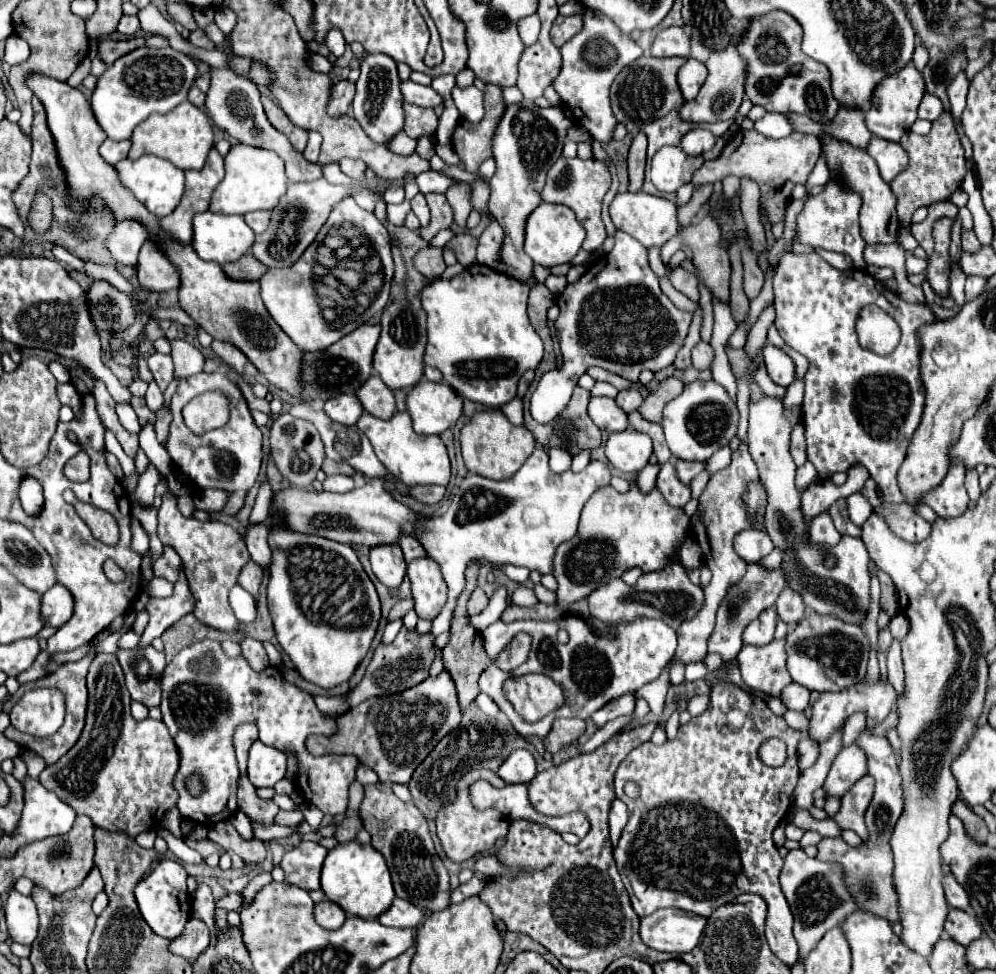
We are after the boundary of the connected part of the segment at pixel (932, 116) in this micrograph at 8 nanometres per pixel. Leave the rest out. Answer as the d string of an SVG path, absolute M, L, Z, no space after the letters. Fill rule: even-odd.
M925 92L925 96L923 96L921 106L919 106L917 112L919 112L919 118L925 118L925 120L933 122L933 120L937 120L937 118L941 116L941 112L945 112L945 110L943 110L943 102L941 102L937 96Z

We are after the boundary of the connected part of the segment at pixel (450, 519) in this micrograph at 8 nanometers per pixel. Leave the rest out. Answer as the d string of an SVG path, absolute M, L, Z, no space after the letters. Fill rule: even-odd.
M537 448L513 478L497 482L497 480L489 480L477 474L469 474L461 482L461 486L455 490L449 510L443 516L429 518L427 522L421 524L419 542L427 550L429 558L433 558L439 564L441 574L451 592L463 590L465 586L463 572L465 572L465 564L469 562L469 558L484 558L493 562L495 566L519 564L519 566L527 566L529 570L539 570L541 574L551 572L551 560L553 560L555 548L561 542L571 540L577 534L577 524L579 524L579 516L581 516L585 502L591 498L595 490L609 484L611 474L603 462L595 462L595 460L589 462L589 466L581 470L579 474L573 474L571 470L563 474L555 474L549 470L547 460L549 460L547 450Z

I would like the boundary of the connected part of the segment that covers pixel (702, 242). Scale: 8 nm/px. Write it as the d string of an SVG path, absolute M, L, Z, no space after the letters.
M705 216L703 220L699 220L697 224L687 226L685 230L681 230L673 240L669 240L665 246L661 246L661 260L667 264L671 256L675 254L675 250L679 250L683 244L689 246L693 250L693 266L697 270L697 278L707 286L707 290L711 292L713 298L729 304L729 274L731 274L731 266L729 266L729 256L727 250L719 248L719 226L713 222L713 218Z

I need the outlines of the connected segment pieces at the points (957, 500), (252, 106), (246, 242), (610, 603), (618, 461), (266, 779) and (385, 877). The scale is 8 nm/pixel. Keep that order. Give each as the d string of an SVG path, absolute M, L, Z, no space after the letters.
M953 464L949 468L945 480L941 482L941 486L937 486L929 494L925 494L925 504L931 506L937 512L937 516L941 516L941 518L961 516L969 504L969 496L963 486L963 478L965 478L963 466Z
M211 68L211 88L207 92L205 110L211 116L211 120L221 130L229 132L235 140L249 144L249 146L273 150L275 154L279 154L279 158L285 162L285 172L291 182L309 182L309 180L321 178L321 164L309 162L301 152L295 152L289 138L285 138L285 134L281 134L277 128L273 128L267 122L267 116L261 106L259 88L253 86L253 82L235 76L233 72L229 72L225 68Z
M201 212L193 216L191 246L199 258L211 262L233 262L249 252L255 240L253 230L241 216Z
M675 562L665 566L657 572L643 574L635 586L625 584L621 578L607 582L605 586L597 588L593 594L589 594L589 610L591 616L605 622L605 624L621 624L621 622L633 622L637 618L661 618L667 626L677 630L685 618L693 618L697 610L701 610L705 602L705 594L701 586L695 586L689 578L685 568Z
M629 428L625 432L613 432L605 444L605 454L609 462L621 472L637 474L651 456L651 438Z
M253 742L249 750L249 780L253 786L275 786L281 778L285 778L287 758L281 750L265 746L263 742Z
M357 840L337 844L333 850L329 850L323 862L321 890L325 892L325 898L339 904L347 914L361 918L379 918L395 900L391 874L383 856L371 844L363 846Z

